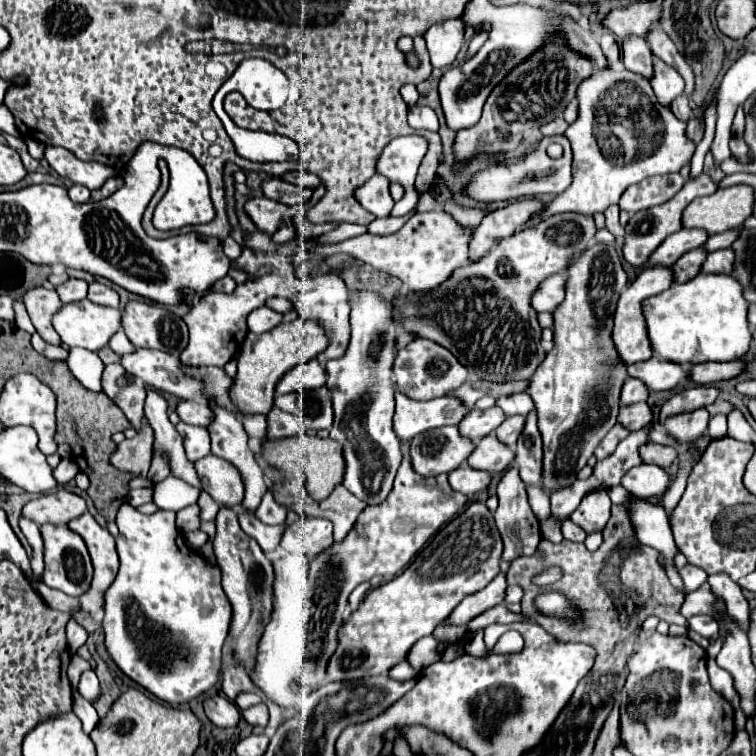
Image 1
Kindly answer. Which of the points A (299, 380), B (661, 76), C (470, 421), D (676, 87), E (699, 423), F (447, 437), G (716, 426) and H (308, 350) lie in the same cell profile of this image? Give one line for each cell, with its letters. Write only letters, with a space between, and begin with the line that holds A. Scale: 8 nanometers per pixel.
A
B D
C
E
F
G
H

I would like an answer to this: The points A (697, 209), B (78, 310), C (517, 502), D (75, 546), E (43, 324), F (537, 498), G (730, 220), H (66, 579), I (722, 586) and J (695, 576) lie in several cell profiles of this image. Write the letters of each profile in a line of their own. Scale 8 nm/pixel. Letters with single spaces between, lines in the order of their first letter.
A G
B
C
D H
E
F
I
J

